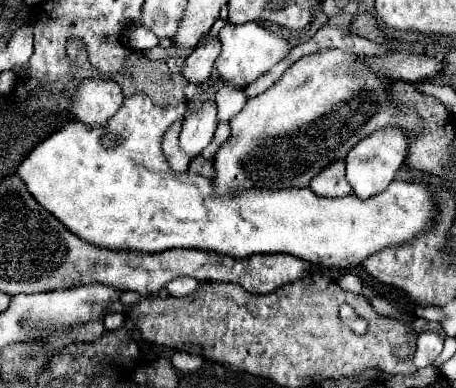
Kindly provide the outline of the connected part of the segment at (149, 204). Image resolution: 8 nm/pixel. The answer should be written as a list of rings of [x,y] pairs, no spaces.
[[[133,95],[127,97],[121,105],[121,109],[101,127],[89,127],[81,121],[69,121],[61,127],[61,131],[57,131],[57,135],[51,135],[45,143],[41,143],[41,147],[37,147],[37,151],[33,151],[33,155],[29,155],[29,159],[25,159],[25,163],[21,163],[21,167],[17,169],[17,175],[25,181],[29,193],[51,213],[55,215],[73,235],[77,235],[79,239],[101,247],[101,249],[109,249],[109,251],[131,251],[131,253],[161,253],[167,249],[199,249],[199,251],[209,251],[209,253],[217,253],[217,255],[231,255],[235,259],[247,259],[253,255],[275,255],[275,253],[283,253],[283,255],[293,255],[299,257],[303,261],[309,261],[313,265],[323,265],[323,267],[349,267],[349,265],[359,265],[363,263],[367,257],[371,257],[373,253],[385,249],[385,247],[393,247],[399,243],[407,243],[409,239],[417,237],[417,233],[425,231],[431,227],[433,217],[437,213],[435,205],[433,205],[433,195],[431,191],[423,185],[423,183],[413,183],[413,181],[393,181],[383,193],[379,193],[377,197],[369,197],[369,199],[359,199],[357,195],[349,195],[349,197],[335,197],[335,199],[327,199],[327,197],[317,197],[313,195],[311,189],[245,189],[245,191],[233,191],[221,197],[215,197],[215,185],[211,179],[195,175],[195,173],[177,173],[169,167],[163,149],[161,149],[161,141],[165,131],[177,121],[183,119],[187,111],[187,103],[181,101],[175,107],[155,107],[151,103],[151,99],[147,95]]]

